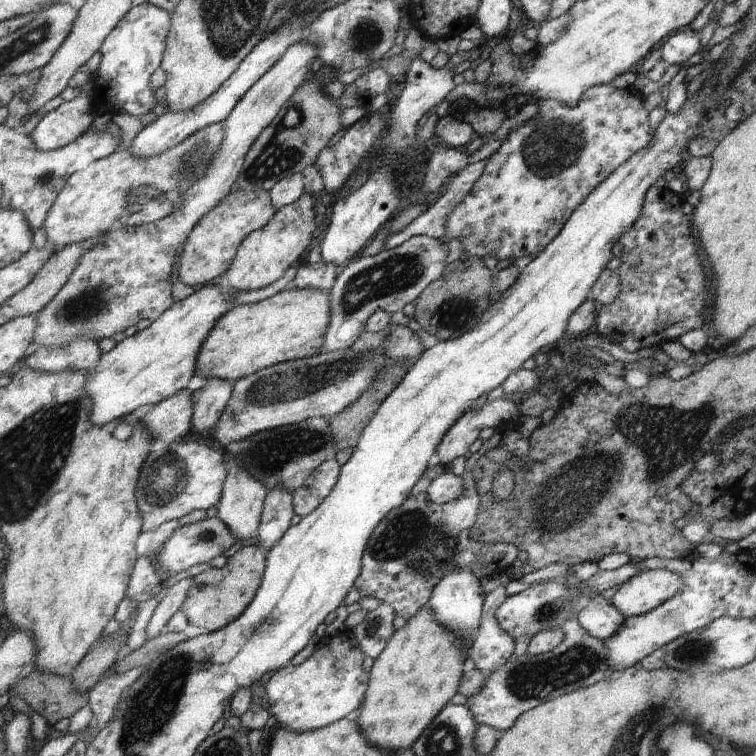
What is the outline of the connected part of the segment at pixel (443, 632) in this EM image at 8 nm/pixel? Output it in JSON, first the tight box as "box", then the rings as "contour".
{"box":[356,605,470,752],"contour":[[[428,605],[421,608],[417,616],[396,632],[369,673],[368,692],[356,720],[365,740],[389,752],[411,750],[451,698],[460,693],[464,668],[470,657],[465,642],[447,630]]]}

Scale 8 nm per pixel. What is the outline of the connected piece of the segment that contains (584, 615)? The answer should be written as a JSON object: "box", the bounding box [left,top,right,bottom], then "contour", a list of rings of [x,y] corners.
{"box":[577,595,627,641],"contour":[[[595,595],[577,619],[589,634],[605,641],[623,628],[627,617],[603,596]]]}

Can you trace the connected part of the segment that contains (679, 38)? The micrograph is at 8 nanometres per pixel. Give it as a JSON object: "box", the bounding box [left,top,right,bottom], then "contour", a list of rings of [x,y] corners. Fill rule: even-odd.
{"box":[658,29,705,66],"contour":[[[689,29],[678,30],[677,34],[669,36],[658,50],[661,53],[661,59],[668,66],[694,60],[695,55],[703,47],[705,36],[703,34],[696,34],[696,32]]]}

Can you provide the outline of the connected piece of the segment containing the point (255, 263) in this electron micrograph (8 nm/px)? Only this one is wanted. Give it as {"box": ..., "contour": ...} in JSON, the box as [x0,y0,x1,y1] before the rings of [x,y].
{"box":[225,194,317,292],"contour":[[[305,194],[297,203],[281,208],[267,226],[253,232],[241,244],[232,268],[225,274],[231,288],[235,292],[259,290],[283,278],[289,267],[296,265],[301,254],[313,245],[317,227],[312,194]]]}

